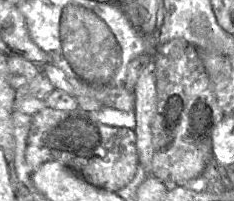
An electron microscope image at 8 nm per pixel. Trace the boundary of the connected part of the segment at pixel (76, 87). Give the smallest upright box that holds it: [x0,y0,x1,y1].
[39,64,134,111]

